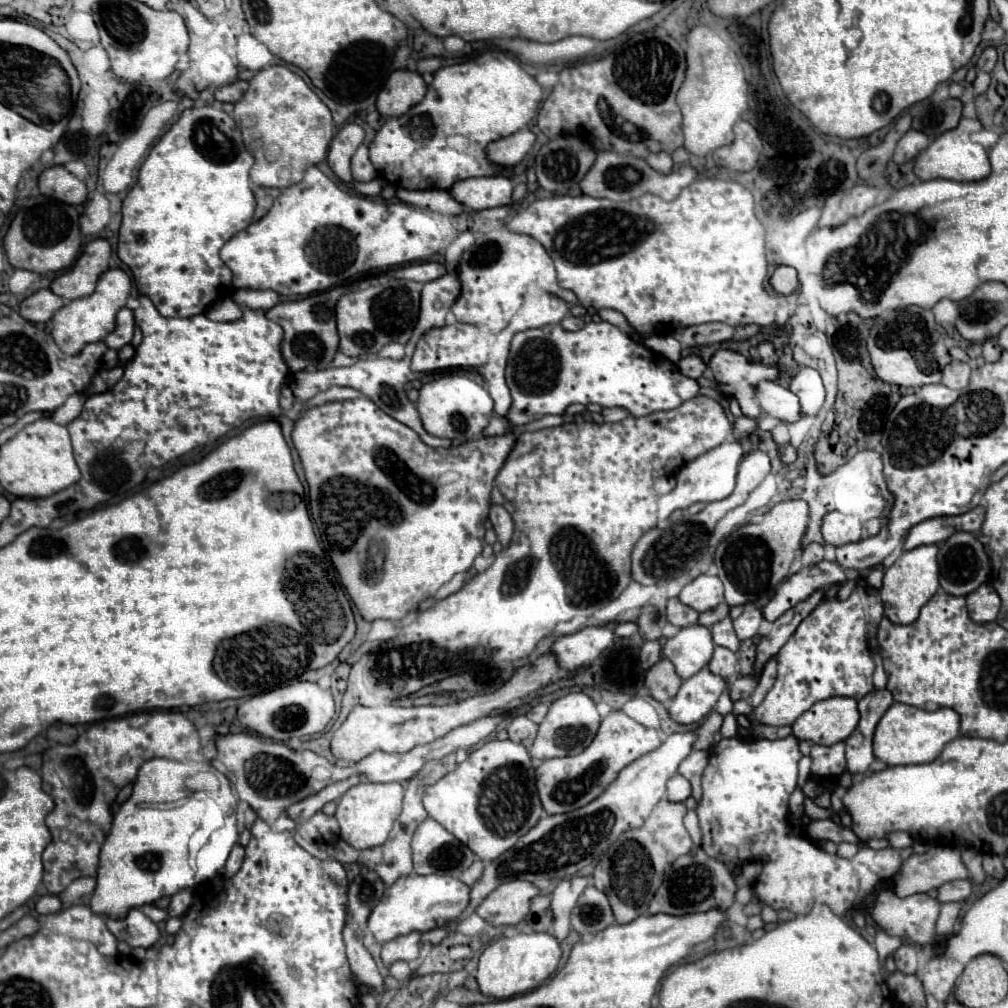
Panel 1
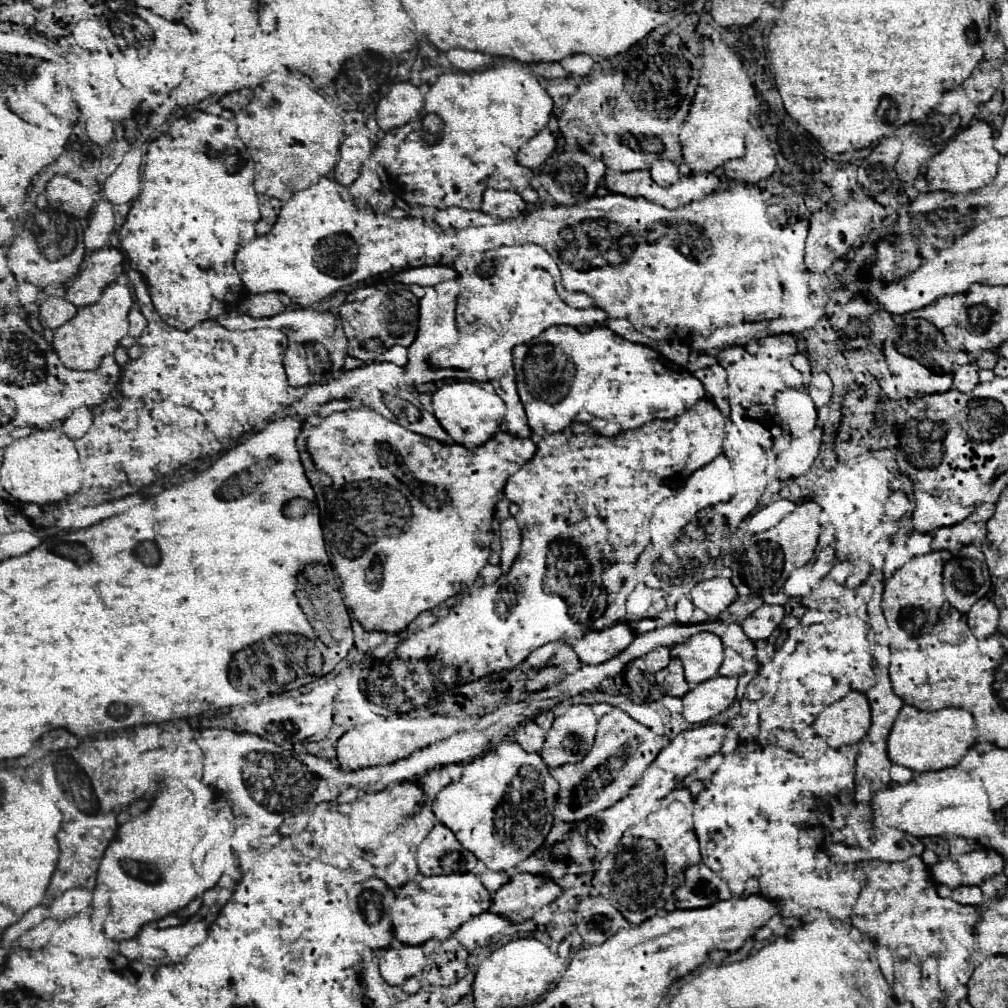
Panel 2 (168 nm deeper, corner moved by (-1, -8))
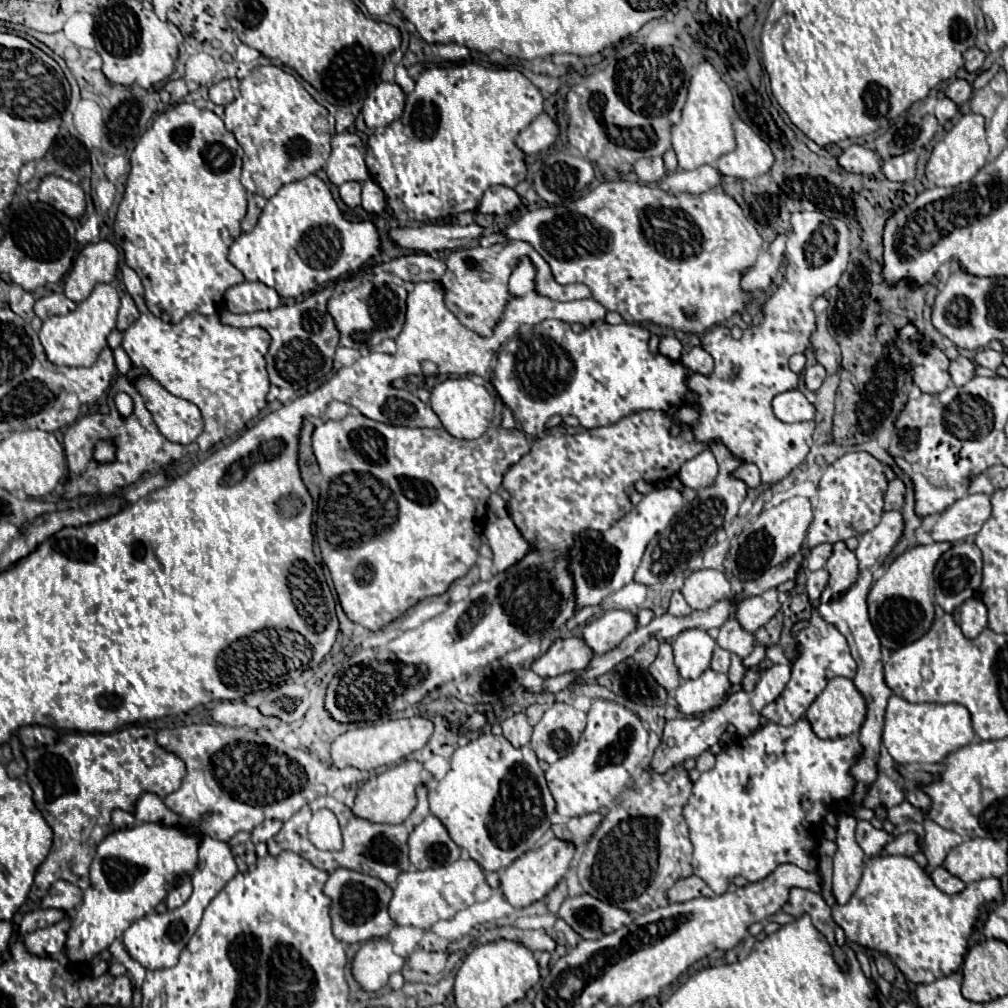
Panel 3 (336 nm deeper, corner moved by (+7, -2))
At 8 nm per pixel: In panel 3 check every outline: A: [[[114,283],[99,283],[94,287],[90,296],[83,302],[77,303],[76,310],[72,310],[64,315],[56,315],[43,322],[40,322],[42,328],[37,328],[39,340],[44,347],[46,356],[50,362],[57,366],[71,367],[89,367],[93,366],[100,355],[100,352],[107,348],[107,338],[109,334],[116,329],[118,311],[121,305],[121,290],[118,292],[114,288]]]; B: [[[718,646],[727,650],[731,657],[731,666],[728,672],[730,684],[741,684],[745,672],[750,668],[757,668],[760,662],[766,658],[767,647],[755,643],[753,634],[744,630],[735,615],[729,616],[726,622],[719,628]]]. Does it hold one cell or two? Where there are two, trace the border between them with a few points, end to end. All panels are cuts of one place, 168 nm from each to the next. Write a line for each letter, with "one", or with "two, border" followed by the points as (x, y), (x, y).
A: one
B: two, border (755, 643), (752, 650), (741, 662), (746, 670)

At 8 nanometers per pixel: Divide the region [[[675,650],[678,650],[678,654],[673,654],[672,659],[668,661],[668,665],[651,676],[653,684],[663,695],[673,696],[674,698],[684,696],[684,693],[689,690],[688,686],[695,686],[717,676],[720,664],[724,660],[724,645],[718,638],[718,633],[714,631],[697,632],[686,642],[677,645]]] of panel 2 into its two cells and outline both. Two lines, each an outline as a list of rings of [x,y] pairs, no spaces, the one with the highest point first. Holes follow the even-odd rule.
[[[714,631],[697,632],[688,638],[686,642],[677,645],[675,650],[678,650],[678,654],[673,654],[673,658],[682,664],[682,677],[687,687],[695,686],[700,682],[705,682],[705,680],[717,676],[720,664],[724,660],[724,645],[718,638],[718,633]]]
[[[672,657],[663,670],[651,676],[651,680],[663,695],[680,698],[689,690],[682,677],[682,669],[682,664]]]

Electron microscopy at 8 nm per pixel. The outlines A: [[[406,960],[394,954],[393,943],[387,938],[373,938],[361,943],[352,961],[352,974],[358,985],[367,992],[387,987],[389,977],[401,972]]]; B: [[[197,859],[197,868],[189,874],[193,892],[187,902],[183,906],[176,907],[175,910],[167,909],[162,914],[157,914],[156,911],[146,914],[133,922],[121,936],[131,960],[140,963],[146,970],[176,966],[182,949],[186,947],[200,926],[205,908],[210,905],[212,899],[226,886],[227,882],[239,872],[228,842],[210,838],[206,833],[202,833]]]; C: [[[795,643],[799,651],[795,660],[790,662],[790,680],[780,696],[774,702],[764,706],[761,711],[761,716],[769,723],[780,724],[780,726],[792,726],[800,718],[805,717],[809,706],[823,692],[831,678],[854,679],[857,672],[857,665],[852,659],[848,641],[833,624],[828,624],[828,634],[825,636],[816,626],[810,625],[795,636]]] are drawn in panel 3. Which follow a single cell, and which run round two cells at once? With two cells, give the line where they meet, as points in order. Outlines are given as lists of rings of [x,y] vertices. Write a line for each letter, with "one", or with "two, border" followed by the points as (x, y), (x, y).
A: one
B: one
C: one

